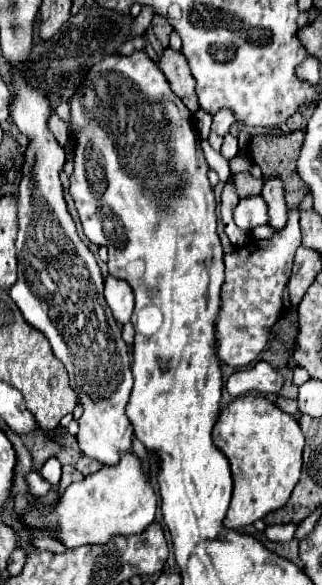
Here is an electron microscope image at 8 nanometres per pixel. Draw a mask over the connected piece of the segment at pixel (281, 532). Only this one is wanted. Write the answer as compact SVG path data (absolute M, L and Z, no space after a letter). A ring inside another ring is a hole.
M272 525L266 527L266 537L270 541L280 541L280 543L288 543L294 537L296 525Z

